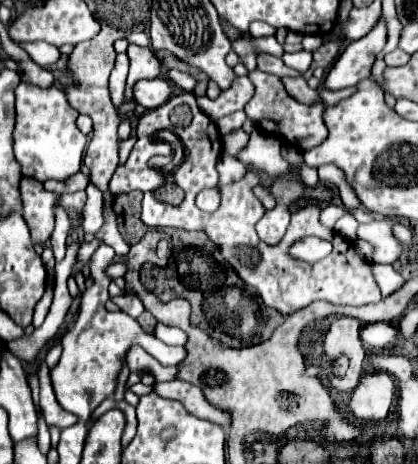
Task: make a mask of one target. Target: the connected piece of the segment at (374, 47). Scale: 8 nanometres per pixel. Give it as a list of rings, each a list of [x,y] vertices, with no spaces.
[[[381,19],[375,25],[375,31],[365,35],[363,39],[351,41],[345,45],[343,53],[335,61],[335,65],[329,69],[323,87],[325,89],[345,89],[359,85],[363,79],[371,77],[371,67],[375,63],[377,53],[383,49],[387,39],[385,21]]]

